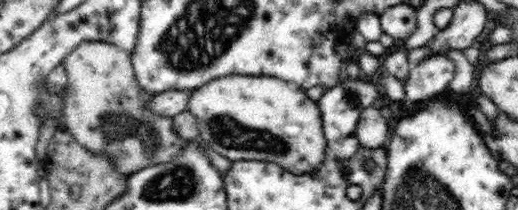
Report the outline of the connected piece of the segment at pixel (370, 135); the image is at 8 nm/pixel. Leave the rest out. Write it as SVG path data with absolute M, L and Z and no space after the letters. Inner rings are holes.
M372 106L362 110L355 131L362 147L374 149L388 144L388 120L380 114L380 109Z

